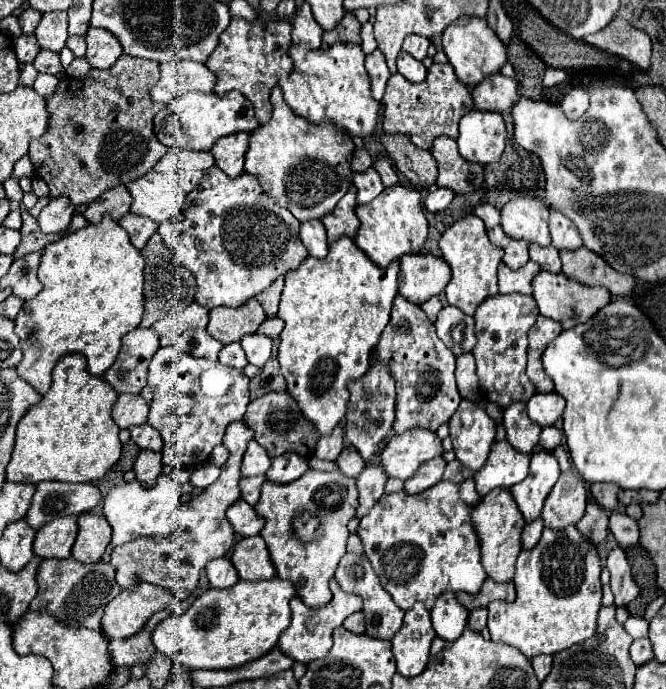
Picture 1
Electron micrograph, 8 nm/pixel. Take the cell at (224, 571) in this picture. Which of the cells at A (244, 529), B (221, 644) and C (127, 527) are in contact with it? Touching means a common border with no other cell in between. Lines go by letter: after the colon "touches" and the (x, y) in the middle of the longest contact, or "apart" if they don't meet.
A: apart
B: touches (226, 587)
C: apart

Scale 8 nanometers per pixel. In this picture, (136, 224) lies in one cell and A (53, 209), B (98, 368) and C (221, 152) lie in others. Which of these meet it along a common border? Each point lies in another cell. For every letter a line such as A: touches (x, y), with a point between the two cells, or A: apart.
A: apart
B: touches (128, 236)
C: apart

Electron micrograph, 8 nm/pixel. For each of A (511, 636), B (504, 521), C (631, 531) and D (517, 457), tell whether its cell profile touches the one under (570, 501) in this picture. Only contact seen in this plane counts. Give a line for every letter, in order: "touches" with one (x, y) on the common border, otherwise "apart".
A: touches (559, 528)
B: apart
C: apart
D: apart

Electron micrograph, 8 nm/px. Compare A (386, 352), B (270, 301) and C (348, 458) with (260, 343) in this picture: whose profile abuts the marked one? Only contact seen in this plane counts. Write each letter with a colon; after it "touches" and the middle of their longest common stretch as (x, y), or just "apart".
A: apart
B: apart
C: apart

